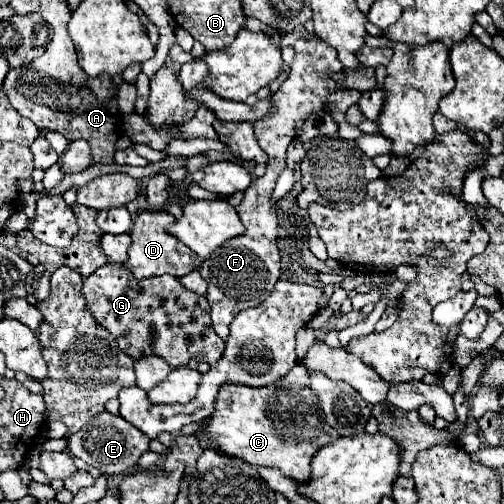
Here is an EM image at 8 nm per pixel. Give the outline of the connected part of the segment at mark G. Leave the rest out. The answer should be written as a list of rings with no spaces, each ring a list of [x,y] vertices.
[[[105,263],[85,277],[83,295],[87,299],[87,309],[95,315],[99,325],[103,325],[133,359],[159,355],[171,367],[185,367],[189,361],[215,365],[215,361],[223,355],[225,343],[211,329],[211,309],[207,299],[197,293],[187,293],[175,277],[159,275],[139,281],[121,265]]]

